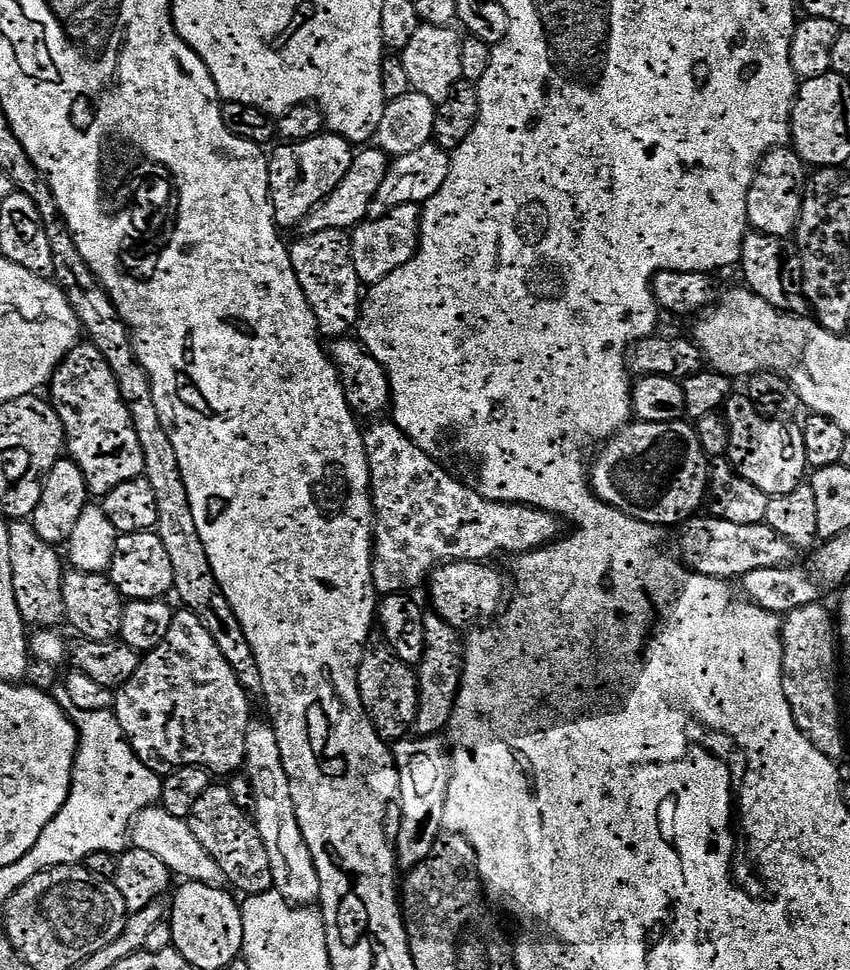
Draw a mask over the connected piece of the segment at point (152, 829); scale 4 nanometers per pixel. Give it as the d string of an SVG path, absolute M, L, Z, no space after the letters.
M163 806L142 809L132 821L130 844L134 848L150 850L150 854L162 858L162 862L166 862L166 866L172 871L173 877L181 881L217 886L225 883L222 866L218 866L218 862L210 858L206 846L202 846L202 842L194 838L194 830L190 830L188 821L174 818L174 814L167 812Z

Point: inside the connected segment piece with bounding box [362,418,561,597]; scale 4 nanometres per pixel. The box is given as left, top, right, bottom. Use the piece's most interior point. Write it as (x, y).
(423, 517)

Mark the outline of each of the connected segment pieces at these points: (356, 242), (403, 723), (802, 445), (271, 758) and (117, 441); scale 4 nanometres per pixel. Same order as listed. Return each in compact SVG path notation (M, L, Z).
M403 204L397 208L389 208L375 220L369 218L362 224L351 229L352 257L354 270L358 270L361 285L371 286L386 278L398 266L406 266L410 258L414 258L417 248L420 247L420 214L419 204Z
M373 639L365 647L364 656L360 659L360 671L356 674L358 690L362 698L362 706L366 714L372 719L377 734L386 742L403 740L413 731L416 715L418 714L418 694L420 693L420 681L416 679L416 668L406 663L383 639Z
M734 394L728 399L726 419L730 430L730 446L727 459L731 460L737 472L744 475L750 482L754 482L754 486L758 486L758 490L762 490L769 498L790 494L790 490L794 490L806 480L808 459L803 427L799 423L791 424L788 420L764 420L763 415L765 416L765 413L753 404L747 395Z
M254 722L248 728L243 771L254 786L254 819L258 834L262 834L266 854L270 854L275 891L282 893L289 903L297 906L315 905L320 898L318 870L314 866L310 846L306 846L306 838L302 838L302 826L298 826L294 794L290 792L290 778L283 765L282 750L278 750L278 738L271 723Z
M81 342L71 348L68 357L56 368L50 381L50 403L55 408L58 418L64 427L67 455L82 470L86 478L86 486L93 497L103 498L114 486L122 486L122 482L141 479L144 475L144 455L142 442L138 438L136 424L124 401L124 393L120 391L120 382L116 379L116 371L112 363L95 342Z

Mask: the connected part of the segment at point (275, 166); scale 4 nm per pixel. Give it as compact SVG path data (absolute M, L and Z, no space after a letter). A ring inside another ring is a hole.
M321 134L297 144L284 142L279 146L281 148L276 153L271 153L268 162L272 209L276 211L276 222L281 229L295 229L336 189L338 182L342 182L342 178L346 178L346 170L350 170L352 165L354 148L348 141L343 140L341 136L331 134Z

